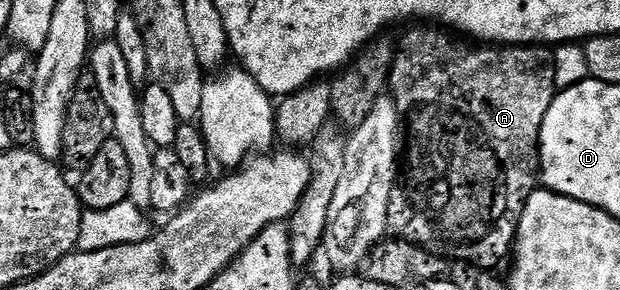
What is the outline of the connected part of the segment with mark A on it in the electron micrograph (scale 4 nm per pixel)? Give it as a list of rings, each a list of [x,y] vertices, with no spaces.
[[[412,26],[404,37],[396,40],[396,57],[388,72],[390,95],[396,101],[400,119],[402,141],[402,167],[398,172],[398,183],[392,192],[392,204],[388,208],[388,232],[397,240],[417,244],[435,256],[461,260],[485,270],[499,269],[504,259],[509,259],[516,243],[516,228],[524,213],[526,202],[541,183],[540,135],[542,122],[546,122],[546,110],[554,102],[557,86],[554,82],[555,51],[538,44],[501,44],[499,46],[477,46],[440,26]]]

